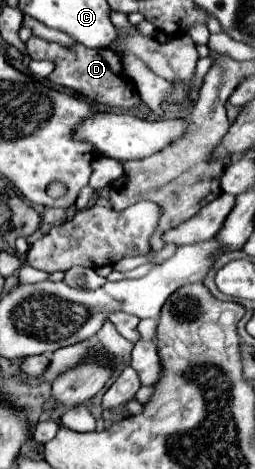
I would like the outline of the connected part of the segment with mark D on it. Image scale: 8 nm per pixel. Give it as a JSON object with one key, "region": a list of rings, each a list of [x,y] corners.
{"region":[[[30,37],[28,53],[32,59],[46,59],[56,65],[54,71],[48,75],[50,83],[72,89],[72,91],[88,97],[96,105],[104,105],[110,109],[124,109],[124,111],[142,105],[142,99],[140,99],[134,83],[124,73],[120,55],[116,51],[112,51],[110,47],[88,49],[82,43],[74,43],[72,47],[64,47],[60,43],[52,43],[52,41],[46,41],[40,37]]]}

